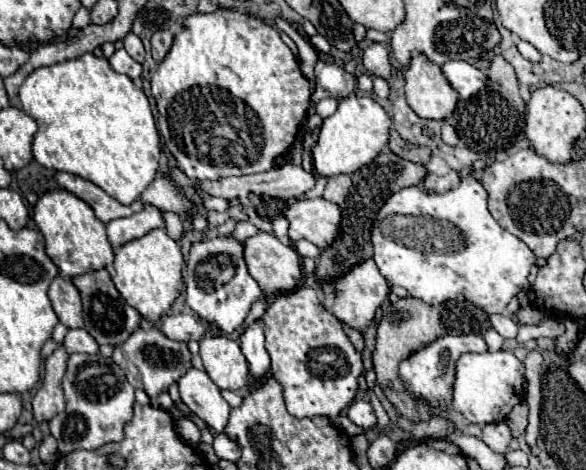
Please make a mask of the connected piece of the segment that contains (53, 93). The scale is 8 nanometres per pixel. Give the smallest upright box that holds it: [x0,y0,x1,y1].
[19,53,159,205]

